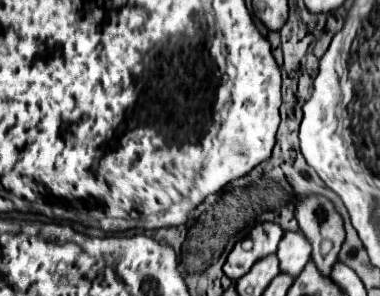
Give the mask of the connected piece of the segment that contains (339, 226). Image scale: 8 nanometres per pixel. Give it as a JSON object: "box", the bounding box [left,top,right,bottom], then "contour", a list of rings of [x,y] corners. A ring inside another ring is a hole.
{"box":[296,194,346,276],"contour":[[[314,194],[308,198],[300,198],[300,202],[296,202],[296,220],[300,230],[312,244],[312,260],[316,262],[318,270],[324,276],[330,276],[332,264],[338,260],[340,246],[346,238],[342,216],[336,212],[334,204],[326,196]],[[324,238],[332,240],[334,244],[326,256],[320,254],[320,242]]]}

